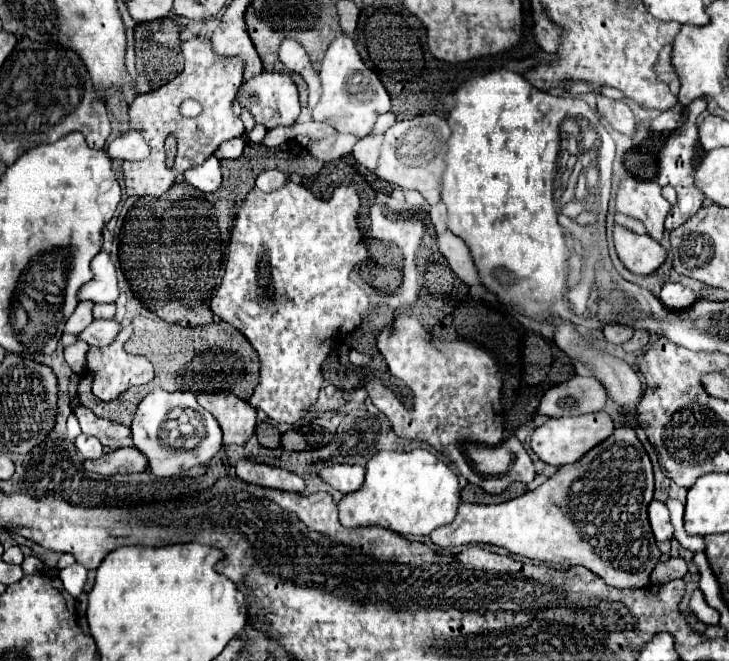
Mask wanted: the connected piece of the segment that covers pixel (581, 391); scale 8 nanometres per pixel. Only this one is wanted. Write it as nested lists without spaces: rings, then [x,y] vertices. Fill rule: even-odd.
[[[571,377],[545,391],[537,415],[565,417],[595,413],[603,409],[605,399],[605,387],[595,377]]]

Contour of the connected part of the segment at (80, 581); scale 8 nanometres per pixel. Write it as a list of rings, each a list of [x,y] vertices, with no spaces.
[[[73,563],[73,565],[59,571],[59,579],[63,581],[65,589],[73,597],[79,597],[83,593],[83,585],[85,585],[85,579],[87,579],[87,569],[79,563]]]

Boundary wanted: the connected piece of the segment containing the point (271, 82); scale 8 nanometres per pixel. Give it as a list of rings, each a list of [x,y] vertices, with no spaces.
[[[261,71],[259,75],[251,77],[249,81],[243,81],[239,91],[237,91],[237,99],[243,107],[249,109],[249,113],[253,115],[255,123],[263,123],[267,129],[269,127],[289,127],[297,121],[299,117],[299,93],[297,93],[297,85],[293,83],[293,79],[289,77],[289,73],[277,73],[277,71]]]

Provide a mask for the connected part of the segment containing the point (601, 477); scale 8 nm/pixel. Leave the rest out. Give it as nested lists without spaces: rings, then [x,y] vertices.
[[[629,421],[621,423],[605,443],[593,447],[577,463],[563,465],[553,477],[549,477],[541,487],[531,493],[523,493],[511,501],[499,505],[475,505],[461,503],[455,519],[435,529],[429,537],[433,545],[453,547],[469,543],[489,543],[505,547],[511,553],[517,553],[527,559],[537,559],[545,563],[559,563],[565,567],[583,565],[603,577],[611,587],[647,587],[651,573],[661,559],[655,537],[651,535],[651,525],[647,519],[647,505],[653,497],[653,469],[649,455],[641,441],[635,435],[635,429]]]

